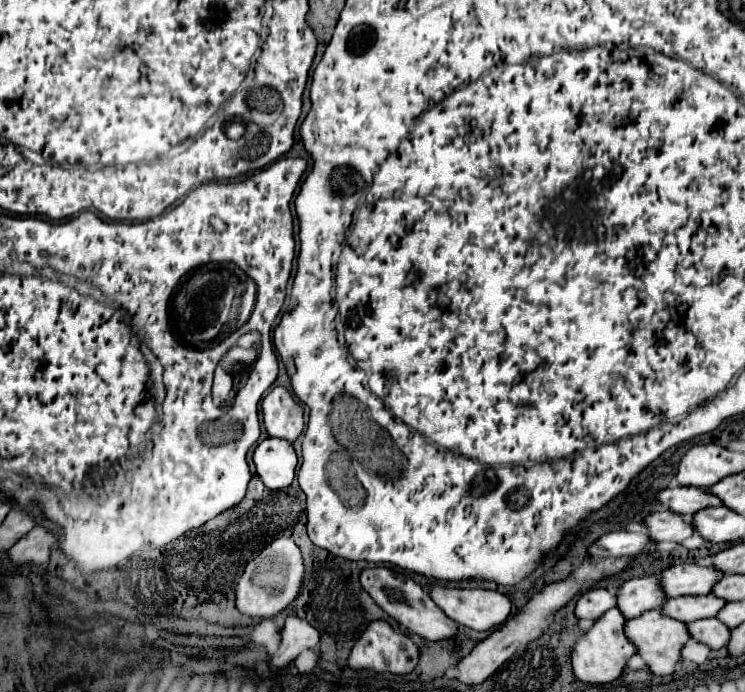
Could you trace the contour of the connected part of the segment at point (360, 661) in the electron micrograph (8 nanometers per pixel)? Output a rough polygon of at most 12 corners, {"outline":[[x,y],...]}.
{"outline":[[385,620],[355,642],[349,666],[411,672],[419,648]]}

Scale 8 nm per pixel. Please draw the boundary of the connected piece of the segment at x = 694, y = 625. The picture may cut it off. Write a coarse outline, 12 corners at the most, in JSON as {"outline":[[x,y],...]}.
{"outline":[[717,618],[687,624],[693,640],[719,650],[729,642],[729,628]]}

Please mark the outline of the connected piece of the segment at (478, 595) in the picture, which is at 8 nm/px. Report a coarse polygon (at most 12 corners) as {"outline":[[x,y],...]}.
{"outline":[[431,584],[427,592],[461,626],[501,626],[511,600],[495,590]]}

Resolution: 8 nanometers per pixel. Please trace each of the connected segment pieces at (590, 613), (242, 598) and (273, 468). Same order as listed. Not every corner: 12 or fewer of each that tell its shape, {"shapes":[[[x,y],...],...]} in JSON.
{"shapes":[[[593,588],[579,598],[575,618],[597,620],[615,594]],[[274,538],[237,582],[237,610],[271,618],[297,598],[303,560]],[[265,438],[253,452],[271,490],[293,482],[297,454],[285,438]]]}

